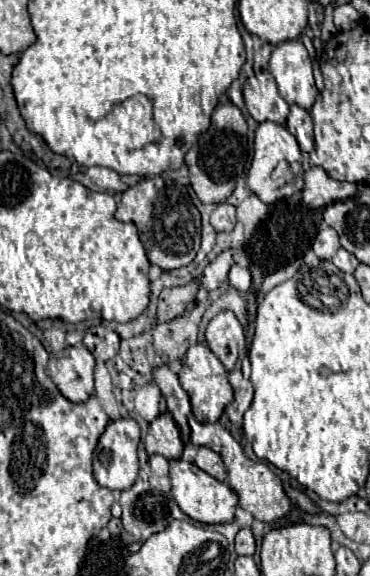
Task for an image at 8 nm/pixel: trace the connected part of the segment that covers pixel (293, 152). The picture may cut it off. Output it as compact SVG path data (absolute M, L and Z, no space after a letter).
M260 123L258 129L256 129L256 141L254 141L254 159L252 159L252 165L250 165L250 171L248 171L248 187L250 191L254 191L258 195L258 199L266 205L272 205L280 199L280 189L284 187L286 179L278 179L274 181L272 179L272 171L276 169L276 165L280 161L302 161L302 153L300 153L300 147L298 147L298 141L294 139L294 135L284 127L284 125L278 125L278 123Z

